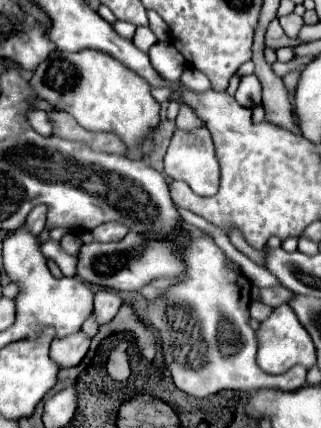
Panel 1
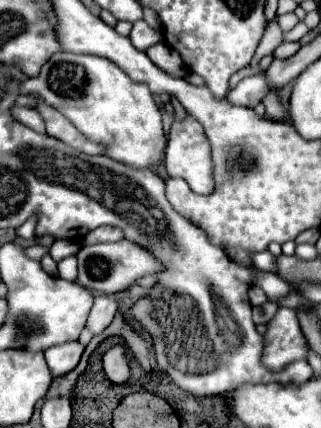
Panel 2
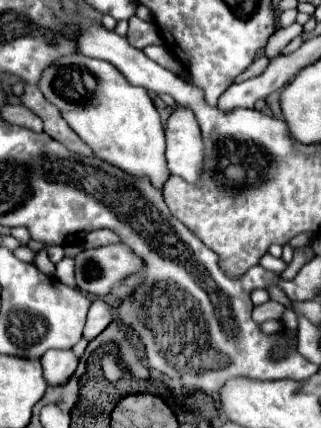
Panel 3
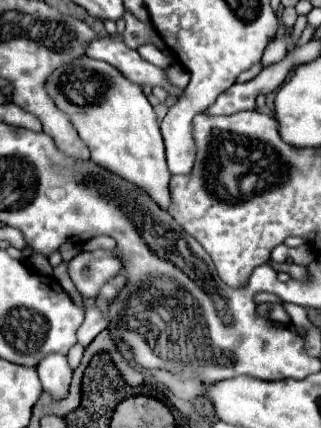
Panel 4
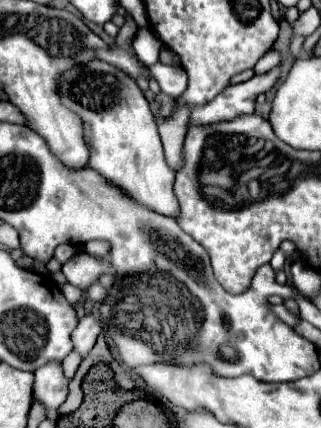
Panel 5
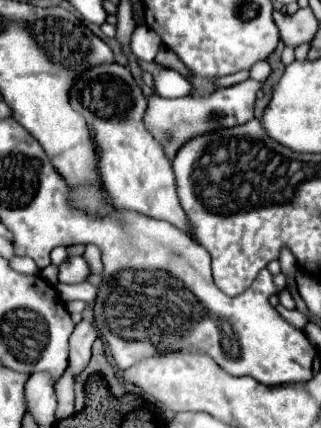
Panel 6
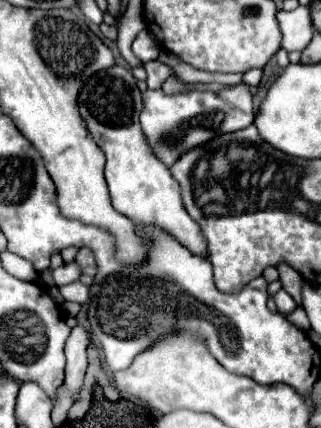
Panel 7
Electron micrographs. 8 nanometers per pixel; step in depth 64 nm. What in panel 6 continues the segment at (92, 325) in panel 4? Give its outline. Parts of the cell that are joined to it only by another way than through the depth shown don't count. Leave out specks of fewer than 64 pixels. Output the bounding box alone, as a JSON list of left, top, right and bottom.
[68,320,96,378]

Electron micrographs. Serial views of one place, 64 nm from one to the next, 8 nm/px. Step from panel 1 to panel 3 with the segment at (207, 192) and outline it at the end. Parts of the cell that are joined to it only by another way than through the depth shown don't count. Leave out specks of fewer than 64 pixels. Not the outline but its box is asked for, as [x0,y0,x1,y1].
[166,106,204,184]

